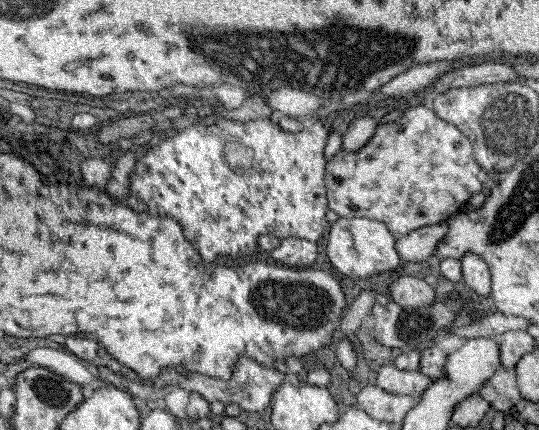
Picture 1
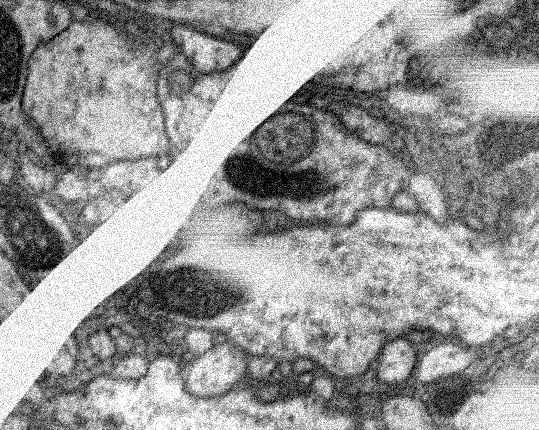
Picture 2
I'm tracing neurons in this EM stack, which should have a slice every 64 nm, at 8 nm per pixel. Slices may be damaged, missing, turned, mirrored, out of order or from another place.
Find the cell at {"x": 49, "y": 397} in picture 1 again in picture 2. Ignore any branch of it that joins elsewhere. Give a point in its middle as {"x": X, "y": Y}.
{"x": 474, "y": 409}

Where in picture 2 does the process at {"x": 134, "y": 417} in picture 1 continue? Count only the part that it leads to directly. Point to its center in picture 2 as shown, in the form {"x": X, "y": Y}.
{"x": 403, "y": 417}

